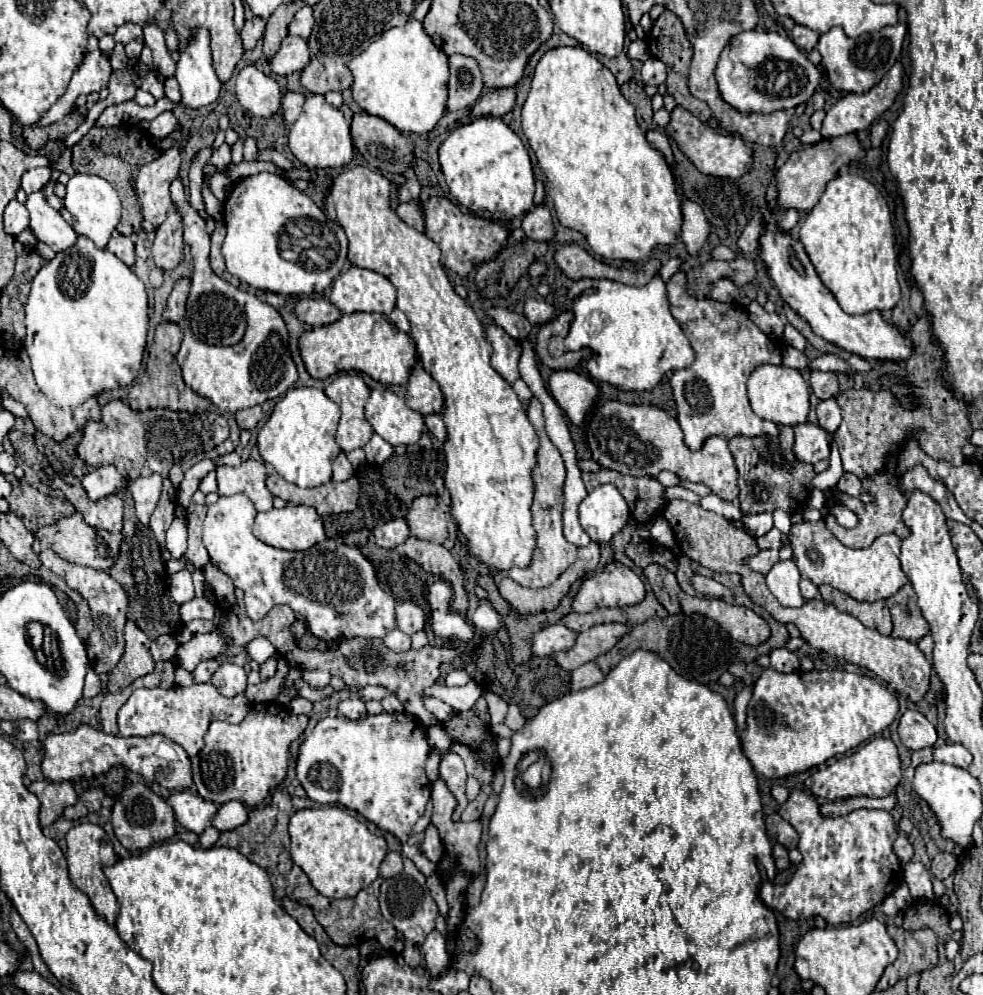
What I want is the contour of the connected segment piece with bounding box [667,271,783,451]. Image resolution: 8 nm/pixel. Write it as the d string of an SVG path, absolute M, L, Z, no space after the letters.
M683 271L675 273L669 283L667 283L667 291L669 291L669 305L671 305L671 315L675 317L675 321L679 323L679 327L683 329L683 333L687 335L687 339L691 341L691 347L695 349L695 361L691 367L683 369L683 371L675 371L671 375L671 387L673 387L673 397L677 403L677 421L685 433L685 445L691 451L699 451L701 445L705 443L707 437L711 435L719 435L725 439L743 435L743 437L761 437L761 435L777 435L779 427L771 421L759 419L749 405L747 399L747 379L753 373L755 367L765 365L765 363L773 363L773 365L781 365L781 343L773 341L771 337L767 337L749 317L747 313L737 307L735 303L717 303L713 299L693 299L685 293L685 283L687 277Z

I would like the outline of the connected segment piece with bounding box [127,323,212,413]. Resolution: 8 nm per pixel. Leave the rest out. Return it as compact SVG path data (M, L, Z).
M161 323L156 328L154 344L150 349L147 368L141 381L137 381L129 389L129 407L135 411L145 411L145 409L171 409L171 411L186 411L194 413L198 410L210 410L212 403L197 395L192 389L187 387L181 377L181 367L175 361L175 355L181 347L183 341L183 331L175 323Z

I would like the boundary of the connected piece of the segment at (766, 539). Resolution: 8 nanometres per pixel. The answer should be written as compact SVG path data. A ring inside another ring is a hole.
M773 527L767 535L757 537L755 541L757 541L757 547L759 547L759 549L781 549L781 547L787 543L787 535L779 533L779 531Z

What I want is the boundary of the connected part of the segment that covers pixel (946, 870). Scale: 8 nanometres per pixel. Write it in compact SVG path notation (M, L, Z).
M939 851L933 859L931 859L931 873L937 879L947 879L957 867L957 855L955 853L947 853L947 851Z

